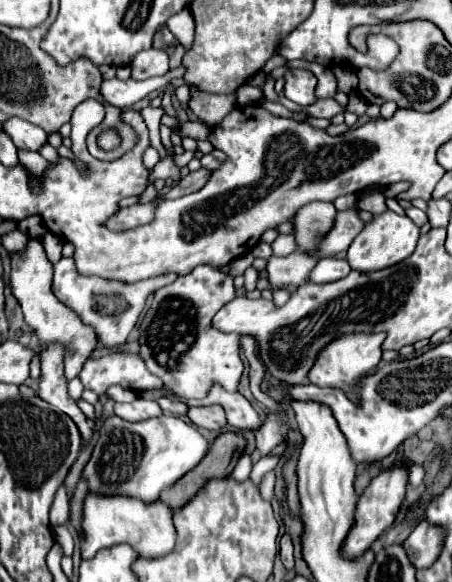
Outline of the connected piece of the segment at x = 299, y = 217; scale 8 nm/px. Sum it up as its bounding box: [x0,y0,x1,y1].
[293,203,335,251]

